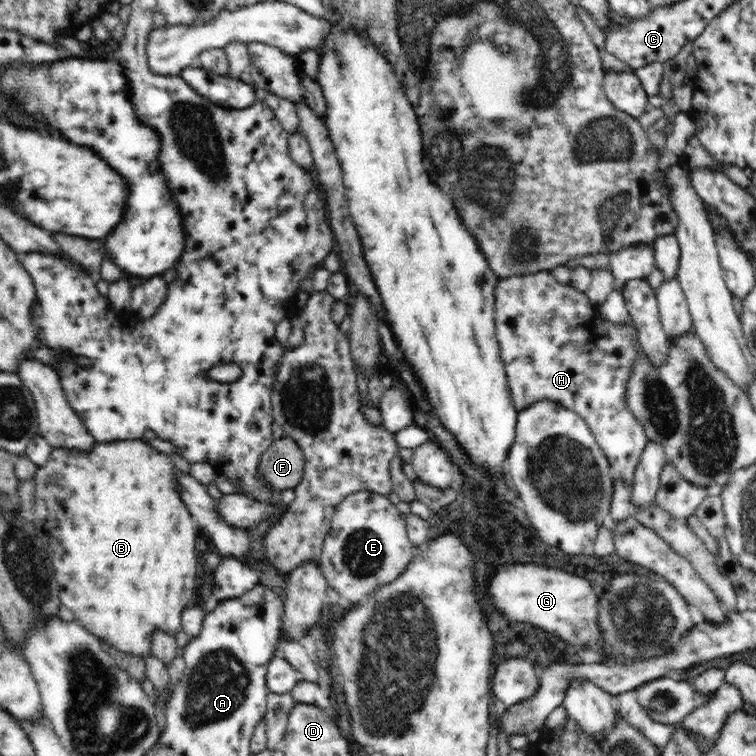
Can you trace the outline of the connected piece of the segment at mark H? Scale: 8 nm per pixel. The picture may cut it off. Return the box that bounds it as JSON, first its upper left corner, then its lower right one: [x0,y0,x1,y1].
[494,270,649,486]

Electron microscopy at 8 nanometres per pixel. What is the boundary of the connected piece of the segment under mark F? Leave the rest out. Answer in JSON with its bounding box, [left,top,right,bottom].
[258,436,304,490]

